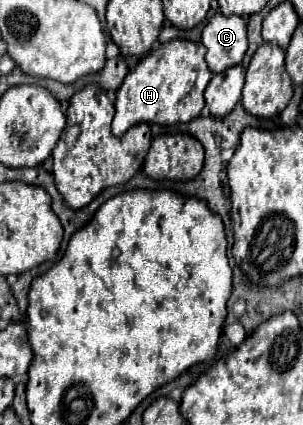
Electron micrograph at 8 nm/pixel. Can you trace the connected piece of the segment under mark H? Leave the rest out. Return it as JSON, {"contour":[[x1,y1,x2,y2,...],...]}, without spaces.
{"contour":[[169,40,165,44,155,46,147,56,141,56,137,66,125,76,121,88,117,90,115,98,115,118,113,118,113,134,119,138,123,136,131,126,139,122,147,124,177,124,177,122,189,122,191,118,197,118,205,106,203,92,211,80,211,70,205,64,205,46,195,44,189,40]]}

